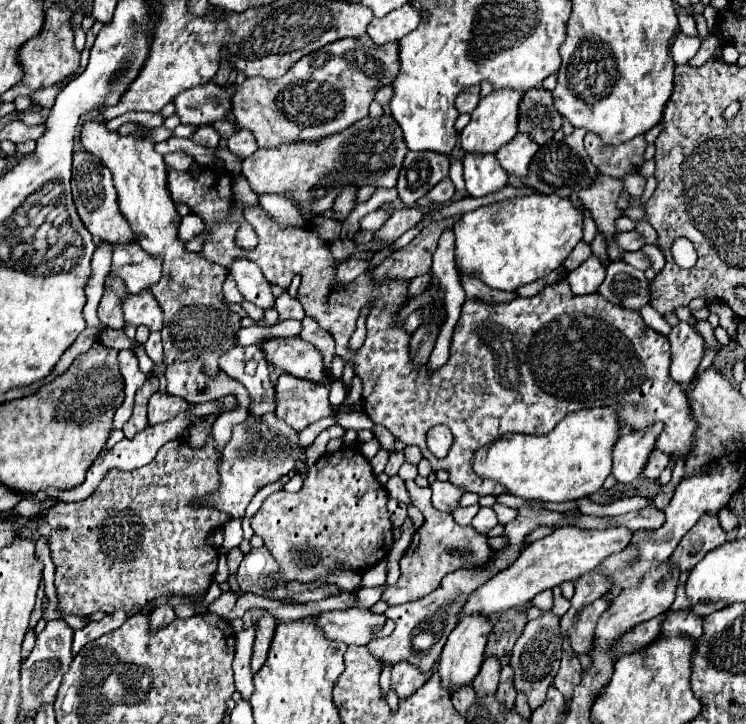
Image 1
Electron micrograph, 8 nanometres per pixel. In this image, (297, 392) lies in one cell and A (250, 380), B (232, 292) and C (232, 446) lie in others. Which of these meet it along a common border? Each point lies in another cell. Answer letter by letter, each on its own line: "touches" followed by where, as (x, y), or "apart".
A: touches (275, 398)
B: apart
C: touches (286, 422)

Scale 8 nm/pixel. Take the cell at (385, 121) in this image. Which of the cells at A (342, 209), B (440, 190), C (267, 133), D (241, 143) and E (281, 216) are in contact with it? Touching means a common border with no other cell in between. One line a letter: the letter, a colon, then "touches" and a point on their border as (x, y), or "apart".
A: touches (341, 191)
B: apart
C: touches (315, 141)
D: touches (250, 155)
E: touches (282, 195)

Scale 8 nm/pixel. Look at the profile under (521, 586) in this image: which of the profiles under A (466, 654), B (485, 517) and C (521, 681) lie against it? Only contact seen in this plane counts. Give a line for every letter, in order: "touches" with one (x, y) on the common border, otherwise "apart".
A: touches (474, 614)
B: apart
C: touches (540, 592)

